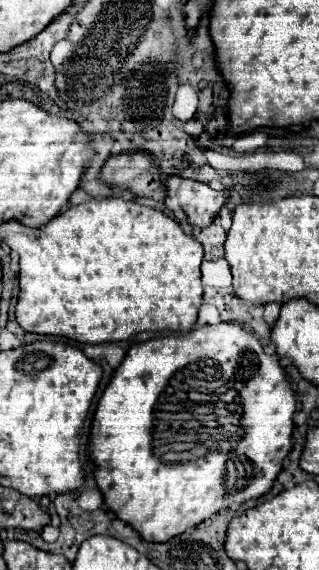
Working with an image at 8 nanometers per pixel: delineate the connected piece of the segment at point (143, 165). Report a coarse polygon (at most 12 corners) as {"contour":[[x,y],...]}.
{"contour":[[144,152],[110,156],[98,178],[138,198],[166,198]]}

